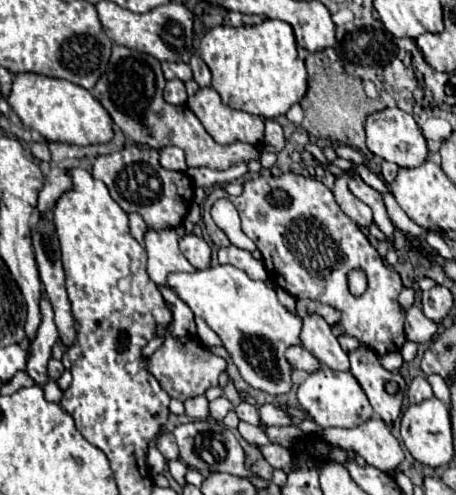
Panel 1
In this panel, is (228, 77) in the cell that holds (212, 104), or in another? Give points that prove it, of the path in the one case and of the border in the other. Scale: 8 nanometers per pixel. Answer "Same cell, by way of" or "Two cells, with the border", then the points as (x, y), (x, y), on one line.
Two cells, with the border (211, 86), (220, 94), (222, 101), (228, 107), (244, 111), (244, 113), (249, 113), (250, 115), (263, 117), (265, 120)

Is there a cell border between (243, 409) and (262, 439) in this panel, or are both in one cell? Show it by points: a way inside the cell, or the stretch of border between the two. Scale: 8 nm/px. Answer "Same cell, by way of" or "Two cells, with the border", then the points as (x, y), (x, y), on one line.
Two cells, with the border (241, 420), (245, 421), (246, 423), (249, 423), (250, 425), (254, 425), (254, 427), (259, 427), (262, 429)

